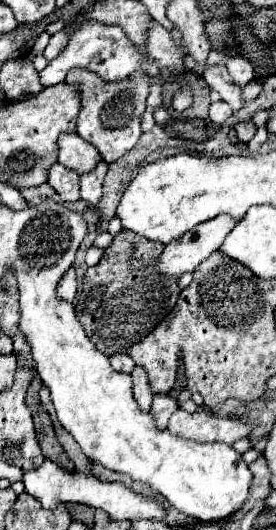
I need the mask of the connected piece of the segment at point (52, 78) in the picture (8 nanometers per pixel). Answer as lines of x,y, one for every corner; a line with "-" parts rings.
73,16
71,22
67,22
65,26
69,40
67,46
59,52
59,56
55,60
51,60
45,70
39,72
41,84
43,86
51,86
51,84
59,84
65,82
65,76
73,70
73,68
83,68
89,70
93,74
97,74
99,78
103,78
105,82
119,82
129,78
133,72
141,70
151,78
161,78
163,70
159,68
159,64
151,58
143,58
141,50
129,40
129,36
123,32
121,26
117,24
103,24
99,20
93,18
81,18
81,16

